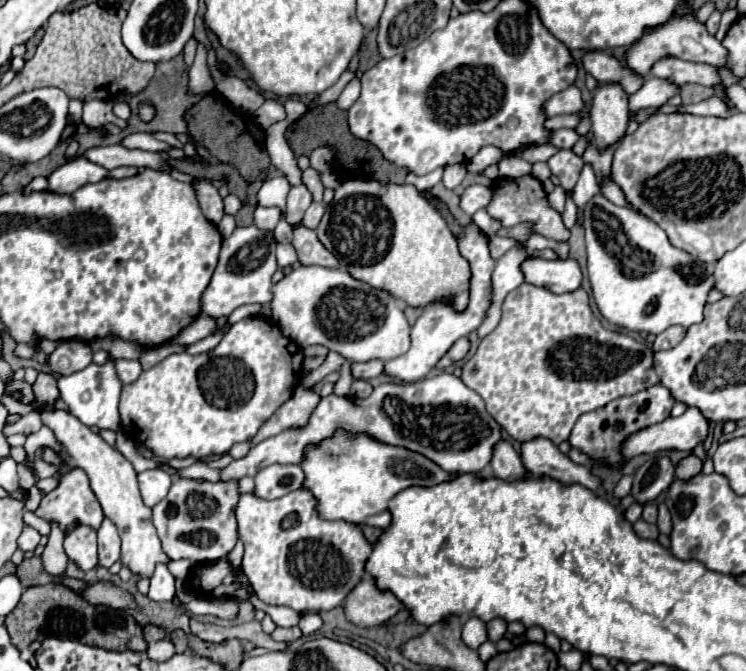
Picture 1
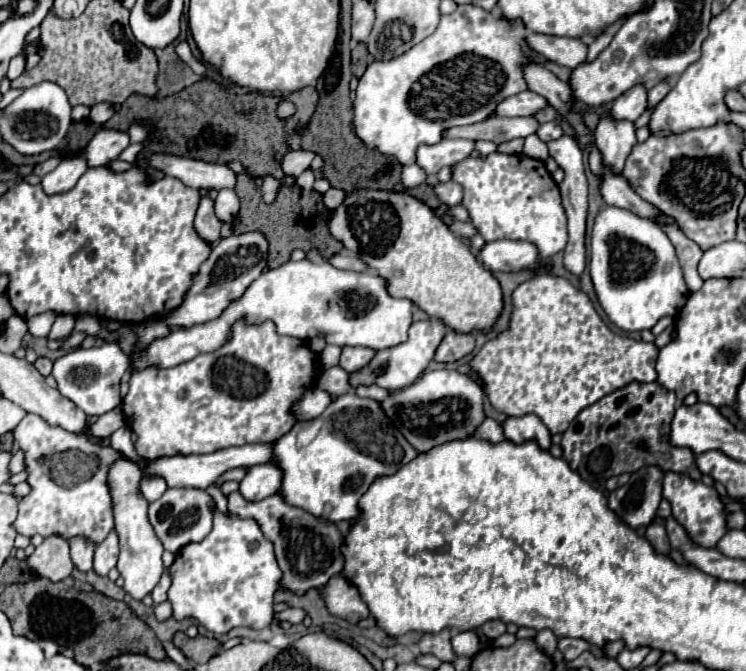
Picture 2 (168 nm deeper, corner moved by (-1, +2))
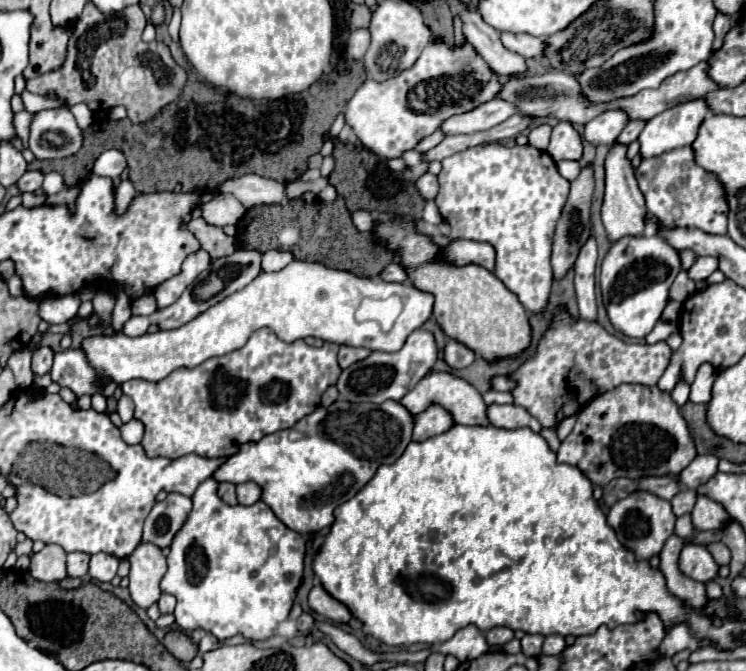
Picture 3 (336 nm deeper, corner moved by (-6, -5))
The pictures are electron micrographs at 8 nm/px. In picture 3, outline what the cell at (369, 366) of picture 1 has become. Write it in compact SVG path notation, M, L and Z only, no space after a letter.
M342 345L340 347L340 353L338 353L338 363L340 363L340 367L342 369L348 369L350 365L354 365L354 361L362 361L362 359L366 359L368 355L370 355L372 351L370 349L364 349L364 347L346 347L346 345Z

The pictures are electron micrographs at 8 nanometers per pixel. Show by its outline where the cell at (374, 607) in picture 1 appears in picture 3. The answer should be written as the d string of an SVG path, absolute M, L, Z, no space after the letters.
M316 583L314 589L310 591L308 603L318 615L324 615L336 623L348 623L352 619L352 611L344 603L334 599L320 583Z

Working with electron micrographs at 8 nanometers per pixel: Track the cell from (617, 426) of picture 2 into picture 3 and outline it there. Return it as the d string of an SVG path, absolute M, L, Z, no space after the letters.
M618 385L618 389L612 389L610 393L604 393L602 397L594 399L586 409L578 413L572 433L562 441L558 449L560 463L578 467L582 475L588 477L598 487L604 487L618 477L638 479L644 475L670 475L670 473L678 475L682 469L686 469L686 465L690 465L694 457L696 457L696 447L690 437L688 425L680 413L680 407L674 403L668 391L646 385Z

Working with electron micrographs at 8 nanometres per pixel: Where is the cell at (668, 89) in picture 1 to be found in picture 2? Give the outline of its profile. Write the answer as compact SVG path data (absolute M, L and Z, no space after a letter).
M633 86L633 90L627 90L617 98L609 110L609 116L613 120L629 120L635 122L647 106L647 90L643 86Z

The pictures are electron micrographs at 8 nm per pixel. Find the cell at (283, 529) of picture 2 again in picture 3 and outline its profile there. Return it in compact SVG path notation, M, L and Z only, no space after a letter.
M222 483L220 489L218 489L218 495L220 495L220 499L222 499L226 505L238 505L236 485L234 485L234 483Z

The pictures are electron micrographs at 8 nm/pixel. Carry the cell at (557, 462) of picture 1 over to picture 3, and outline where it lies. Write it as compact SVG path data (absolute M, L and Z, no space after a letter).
M488 405L488 419L494 427L500 427L500 429L530 427L536 433L542 431L542 425L538 425L538 419L530 417L530 413L526 413L526 409L518 405Z

